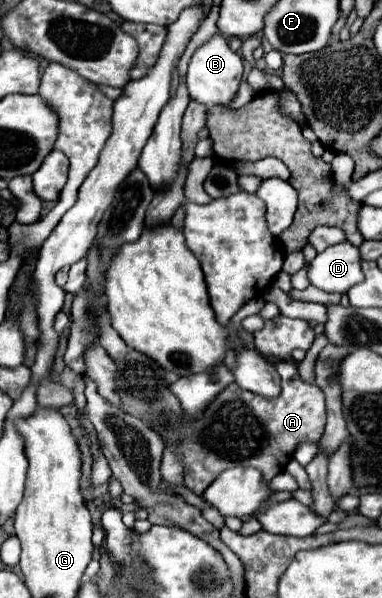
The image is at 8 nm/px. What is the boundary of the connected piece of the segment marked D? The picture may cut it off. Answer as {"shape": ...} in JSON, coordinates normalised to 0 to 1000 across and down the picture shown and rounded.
{"shape":[[[895,403],[832,423],[812,436],[806,467],[822,480],[859,490],[906,490],[916,480],[948,470],[942,416]]]}

